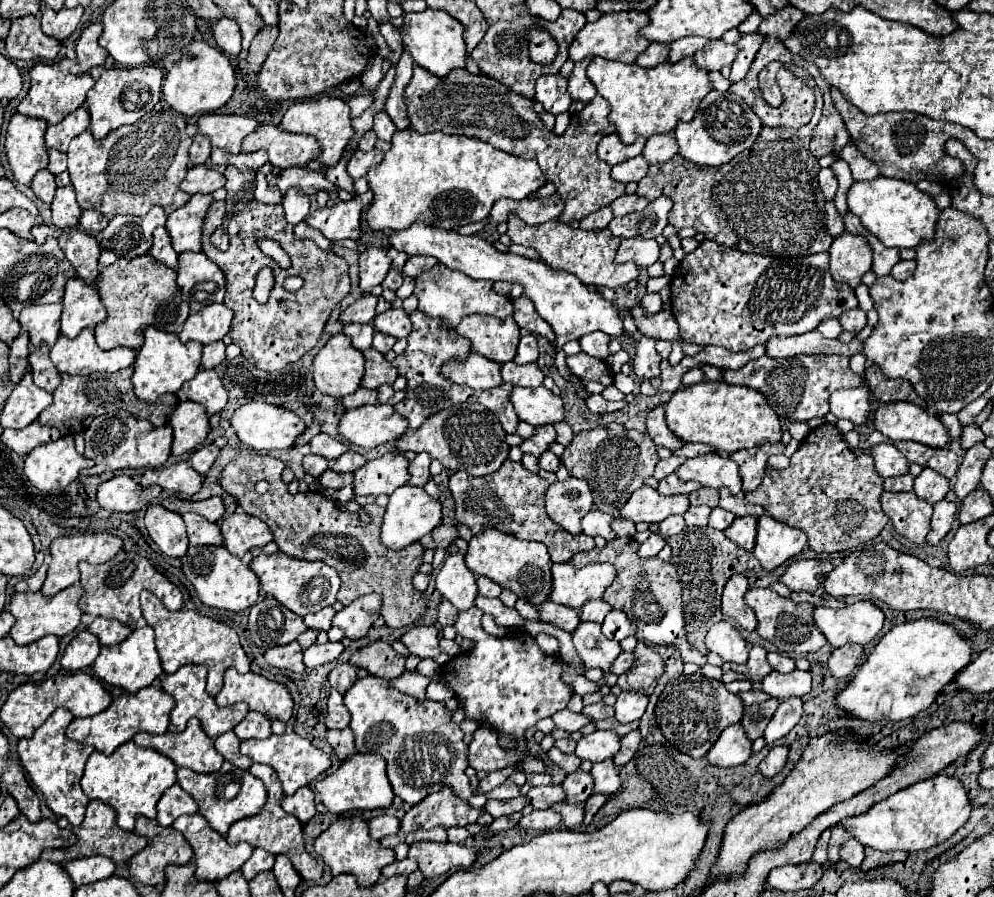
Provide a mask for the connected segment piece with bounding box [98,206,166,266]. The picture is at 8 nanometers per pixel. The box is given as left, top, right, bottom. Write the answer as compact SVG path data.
M154 206L146 216L116 216L110 220L100 236L100 266L110 266L120 258L132 260L148 254L152 246L152 232L164 226L166 214Z

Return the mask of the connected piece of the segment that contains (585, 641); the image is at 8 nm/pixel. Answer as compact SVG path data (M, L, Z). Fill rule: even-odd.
M580 622L572 636L576 652L584 660L586 668L600 668L604 672L610 672L610 666L622 652L620 644L608 640L596 622Z

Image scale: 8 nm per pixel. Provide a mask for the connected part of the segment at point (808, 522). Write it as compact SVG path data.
M822 424L816 430L812 430L800 448L792 454L790 466L784 470L774 470L766 466L766 474L760 482L760 486L752 492L746 492L744 498L750 504L762 506L772 518L786 522L792 528L802 530L808 536L808 544L818 554L832 554L856 548L862 542L874 540L882 528L888 524L888 516L880 508L880 496L882 496L882 478L876 474L874 462L870 456L860 454L856 456L846 440L842 438L840 430L832 424Z

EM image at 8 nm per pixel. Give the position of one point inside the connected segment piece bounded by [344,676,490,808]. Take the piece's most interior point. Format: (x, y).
(385, 721)

